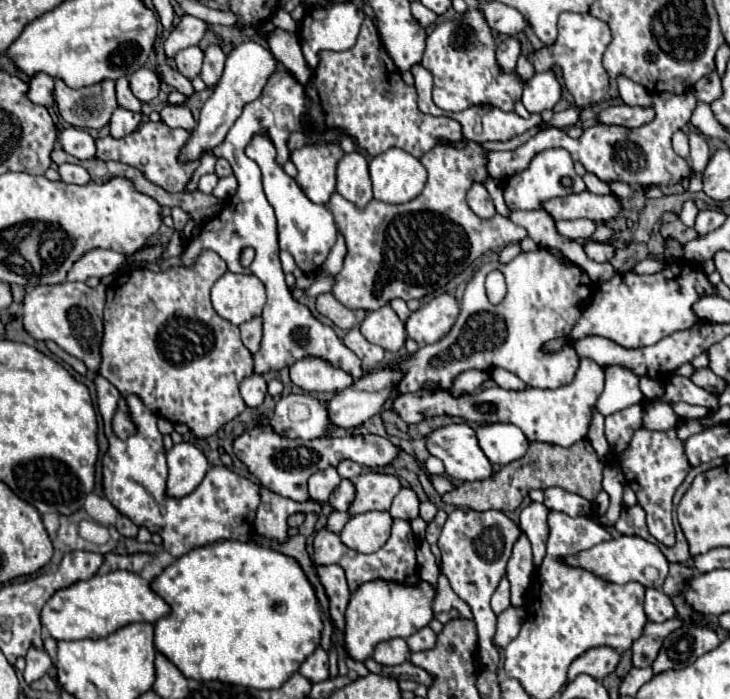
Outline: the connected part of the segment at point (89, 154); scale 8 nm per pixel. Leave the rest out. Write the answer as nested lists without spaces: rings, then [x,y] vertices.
[[[65,128],[59,134],[59,142],[63,144],[63,150],[79,160],[95,158],[95,140],[89,136],[89,132],[81,128]]]

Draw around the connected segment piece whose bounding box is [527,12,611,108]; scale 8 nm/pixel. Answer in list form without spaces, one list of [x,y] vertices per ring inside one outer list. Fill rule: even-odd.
[[[565,12],[559,18],[557,40],[551,46],[543,46],[539,50],[533,50],[527,58],[535,66],[535,72],[553,70],[555,66],[561,68],[565,88],[573,96],[575,104],[579,108],[585,108],[585,106],[601,102],[605,98],[605,94],[609,92],[609,76],[601,64],[603,52],[609,46],[609,42],[611,42],[611,32],[603,20],[593,18],[591,14]]]

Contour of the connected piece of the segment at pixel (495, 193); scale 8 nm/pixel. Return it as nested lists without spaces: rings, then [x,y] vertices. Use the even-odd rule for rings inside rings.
[[[489,178],[489,180],[485,182],[485,188],[489,190],[489,194],[491,194],[493,202],[495,202],[495,208],[497,208],[497,212],[499,212],[501,216],[507,216],[507,218],[509,218],[511,210],[509,210],[509,206],[505,206],[505,200],[503,200],[503,186],[501,186],[497,180]]]

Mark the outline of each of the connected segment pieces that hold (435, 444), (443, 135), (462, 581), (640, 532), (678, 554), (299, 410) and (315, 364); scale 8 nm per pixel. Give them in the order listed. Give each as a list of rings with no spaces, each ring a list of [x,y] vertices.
[[[447,424],[427,434],[427,450],[445,464],[445,472],[459,482],[485,480],[493,474],[489,458],[477,442],[477,434],[467,424]]]
[[[369,16],[361,26],[357,44],[347,52],[321,52],[319,64],[313,70],[309,84],[305,86],[309,100],[307,114],[303,118],[307,132],[339,130],[347,132],[359,146],[359,150],[377,156],[387,148],[401,148],[415,158],[421,158],[435,144],[453,144],[463,140],[461,124],[447,116],[421,114],[417,108],[417,92],[401,78],[399,68],[389,58],[379,32]]]
[[[457,508],[449,514],[443,532],[439,536],[439,548],[443,556],[443,572],[447,574],[451,588],[455,594],[465,600],[475,616],[477,624],[477,634],[479,634],[479,664],[483,670],[497,670],[499,664],[499,652],[493,644],[493,634],[495,634],[495,614],[489,606],[489,600],[499,584],[499,580],[505,574],[507,560],[511,558],[511,550],[515,540],[519,538],[519,526],[509,520],[503,512],[499,510],[487,510],[487,512],[477,512],[471,510],[465,512],[465,508]]]
[[[625,506],[621,510],[621,518],[615,524],[615,530],[619,534],[629,534],[629,536],[639,536],[645,538],[647,542],[655,542],[653,536],[647,530],[647,522],[645,522],[645,510],[641,506]]]
[[[675,524],[675,532],[677,532],[677,544],[673,548],[667,548],[663,544],[657,544],[657,546],[659,546],[659,550],[665,554],[665,558],[669,562],[683,564],[683,562],[687,562],[691,558],[689,556],[689,544],[687,544],[687,540],[685,540],[685,536],[683,536],[683,532],[681,532],[681,528],[677,524]]]
[[[289,394],[283,396],[269,420],[273,432],[287,438],[323,438],[331,426],[327,418],[327,408],[309,394]]]
[[[303,358],[297,360],[291,368],[291,382],[299,386],[305,392],[341,392],[353,384],[353,378],[339,370],[329,366],[327,362],[319,358]]]

